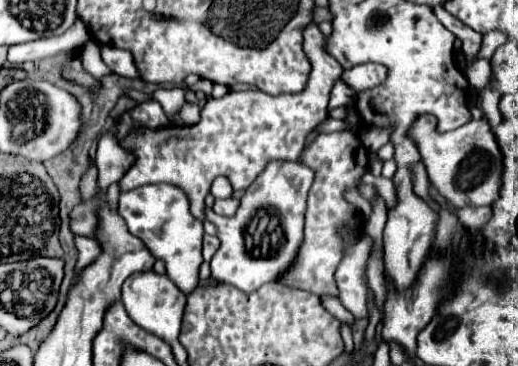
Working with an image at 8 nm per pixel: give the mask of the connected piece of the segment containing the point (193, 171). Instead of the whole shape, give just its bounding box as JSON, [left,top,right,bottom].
[119,23,343,221]

